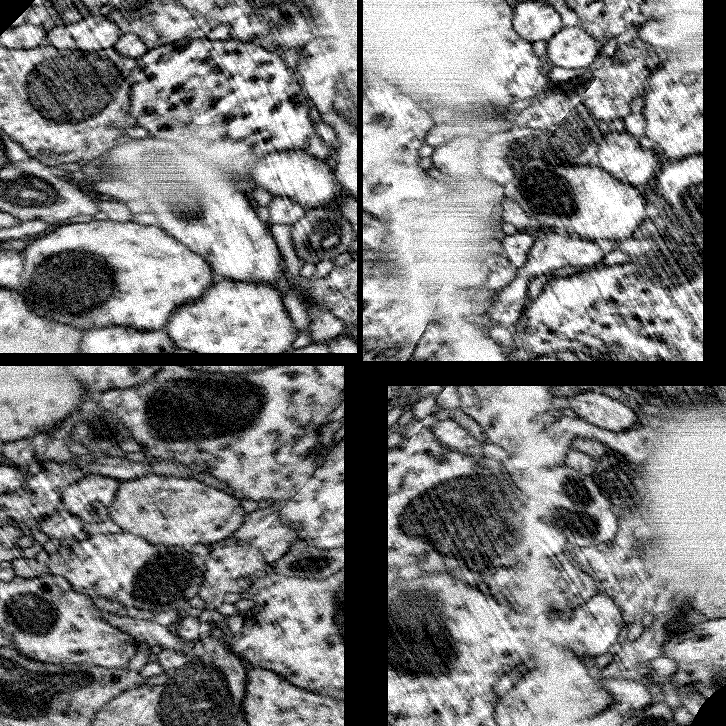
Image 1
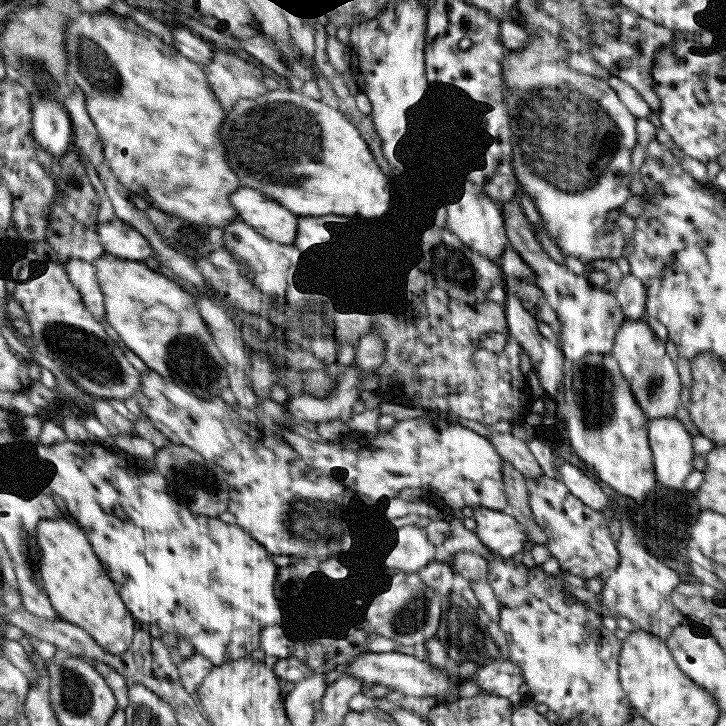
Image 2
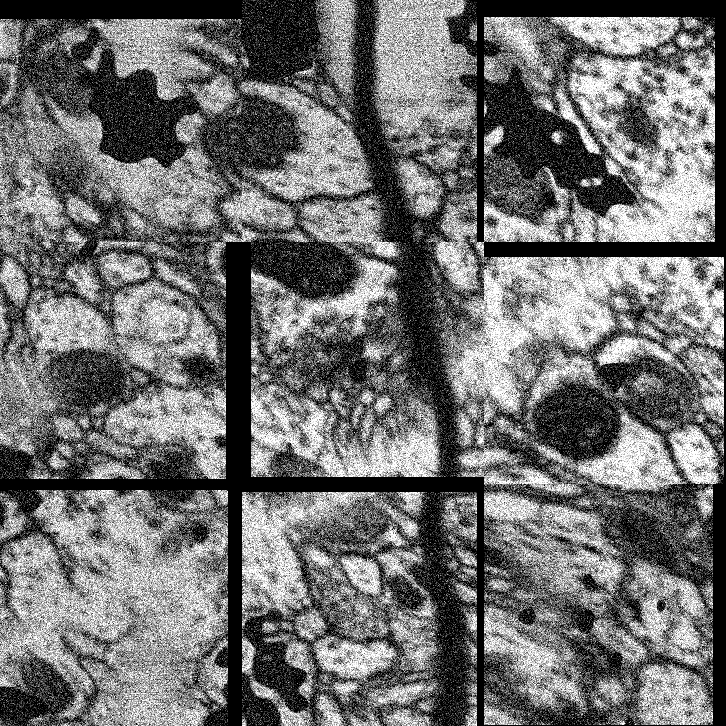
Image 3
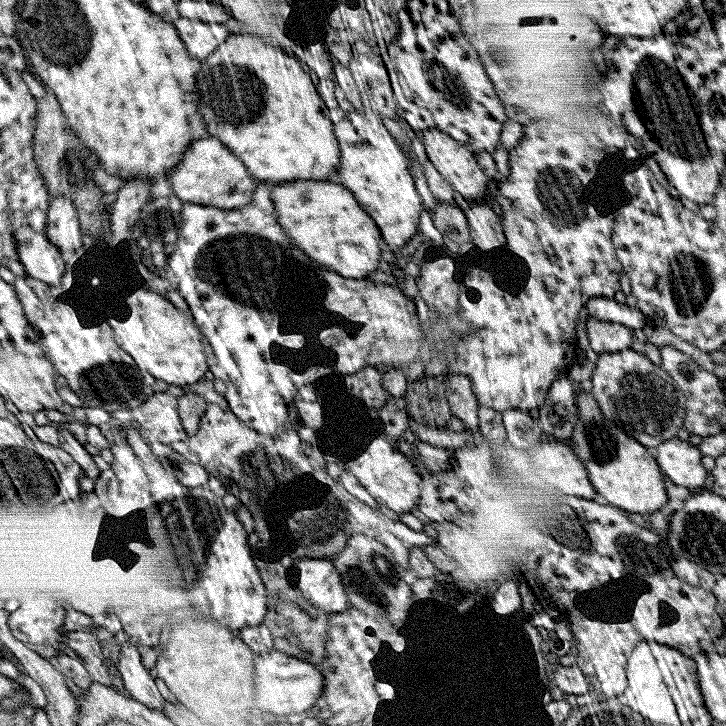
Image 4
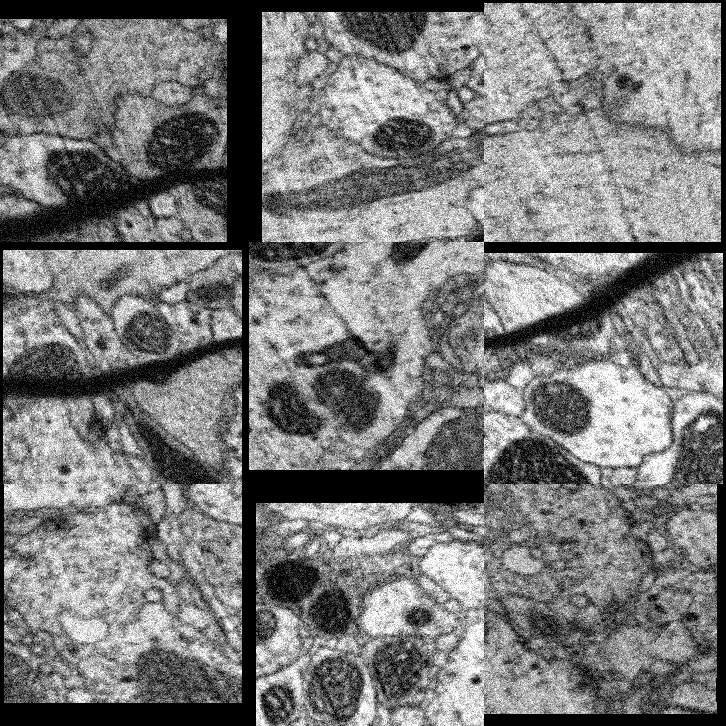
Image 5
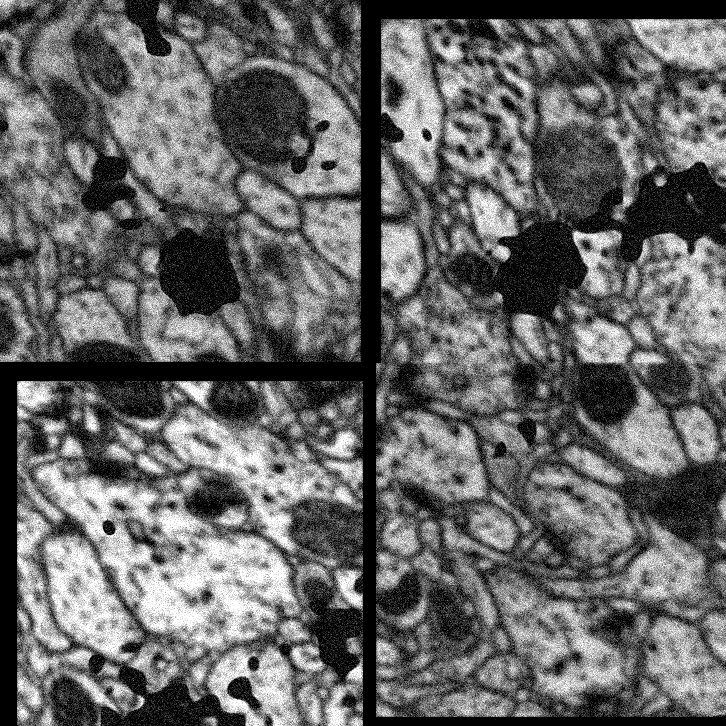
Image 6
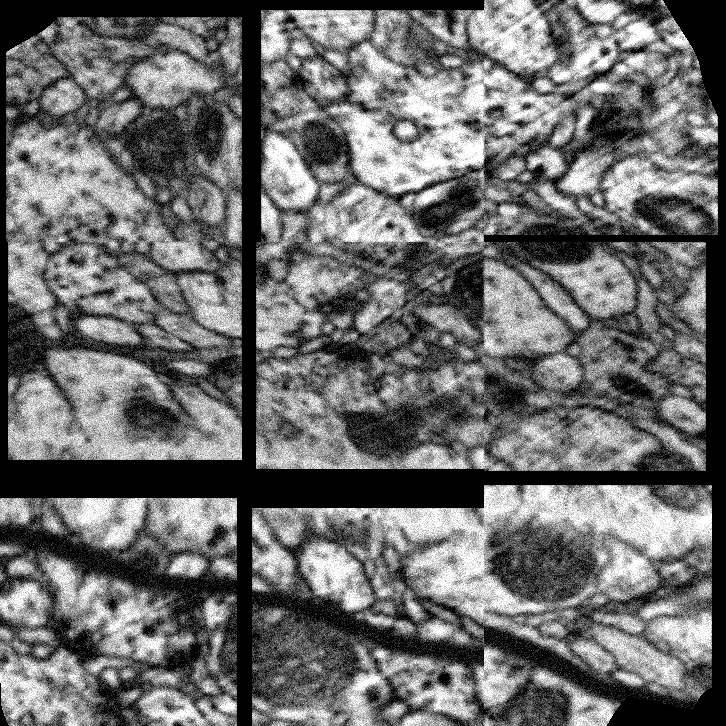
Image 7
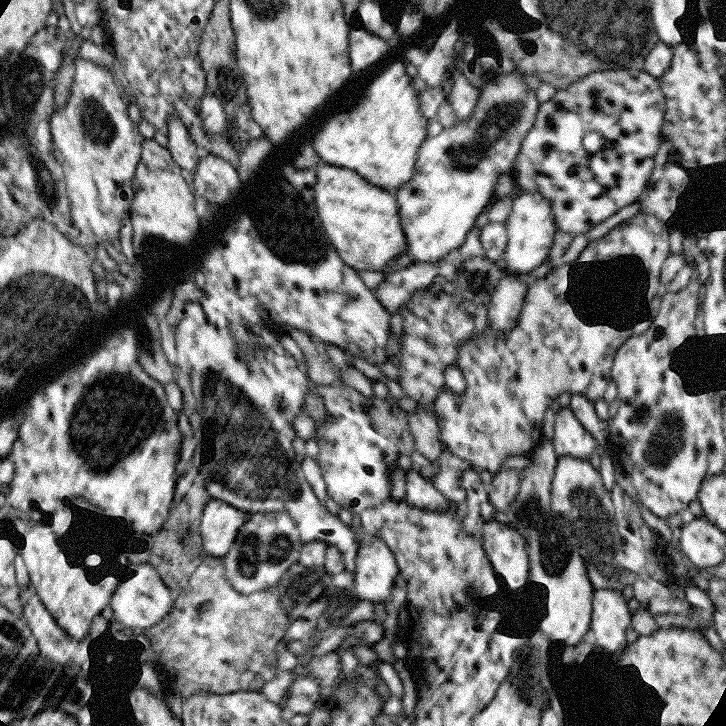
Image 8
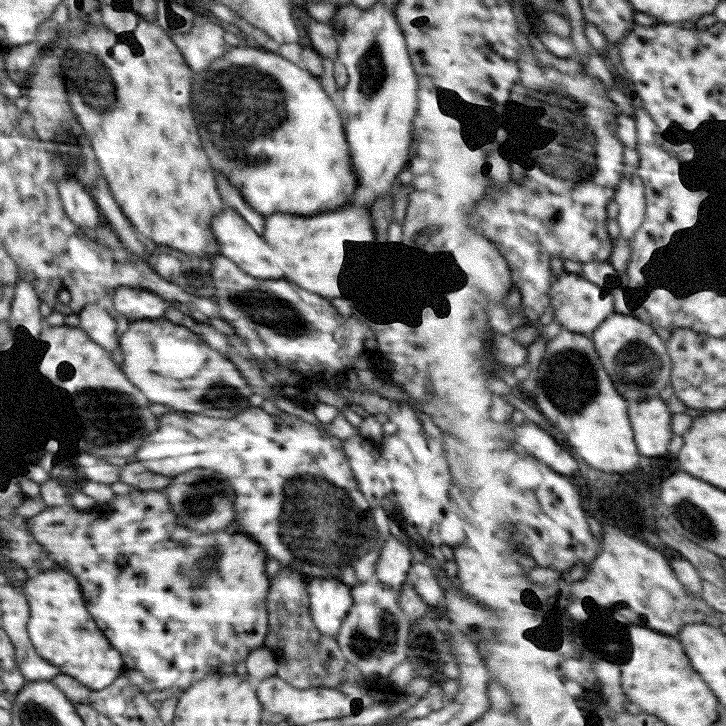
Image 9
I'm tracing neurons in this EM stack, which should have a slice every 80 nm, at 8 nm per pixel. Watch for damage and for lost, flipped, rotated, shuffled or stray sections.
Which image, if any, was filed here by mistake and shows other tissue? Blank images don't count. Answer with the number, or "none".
5

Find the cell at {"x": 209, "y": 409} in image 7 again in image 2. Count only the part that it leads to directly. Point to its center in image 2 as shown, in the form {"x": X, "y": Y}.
{"x": 548, "y": 362}

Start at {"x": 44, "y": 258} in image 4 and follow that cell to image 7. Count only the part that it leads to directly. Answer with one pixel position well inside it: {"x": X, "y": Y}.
{"x": 557, "y": 299}

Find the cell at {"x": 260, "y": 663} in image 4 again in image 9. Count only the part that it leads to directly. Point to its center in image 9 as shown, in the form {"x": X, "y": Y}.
{"x": 300, "y": 707}

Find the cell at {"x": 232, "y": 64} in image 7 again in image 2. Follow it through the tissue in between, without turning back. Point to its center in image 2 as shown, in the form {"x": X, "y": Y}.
{"x": 329, "y": 719}

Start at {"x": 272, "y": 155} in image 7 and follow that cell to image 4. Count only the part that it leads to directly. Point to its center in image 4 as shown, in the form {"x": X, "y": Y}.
{"x": 319, "y": 581}

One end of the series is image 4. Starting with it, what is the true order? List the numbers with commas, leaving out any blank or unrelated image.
4, 8, 1, 3, 9, 6, 2, 7

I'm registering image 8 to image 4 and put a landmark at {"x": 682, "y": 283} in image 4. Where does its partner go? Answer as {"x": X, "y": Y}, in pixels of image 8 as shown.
{"x": 659, "y": 428}

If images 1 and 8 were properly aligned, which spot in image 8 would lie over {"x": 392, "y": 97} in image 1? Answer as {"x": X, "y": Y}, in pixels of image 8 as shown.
{"x": 608, "y": 345}

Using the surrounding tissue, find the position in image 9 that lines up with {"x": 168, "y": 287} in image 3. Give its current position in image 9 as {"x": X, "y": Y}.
{"x": 175, "y": 327}

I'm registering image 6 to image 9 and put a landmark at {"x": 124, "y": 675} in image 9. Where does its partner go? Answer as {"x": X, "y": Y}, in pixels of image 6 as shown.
{"x": 147, "y": 643}

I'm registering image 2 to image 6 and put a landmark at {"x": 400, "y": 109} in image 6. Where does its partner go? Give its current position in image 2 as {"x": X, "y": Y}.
{"x": 389, "y": 120}

